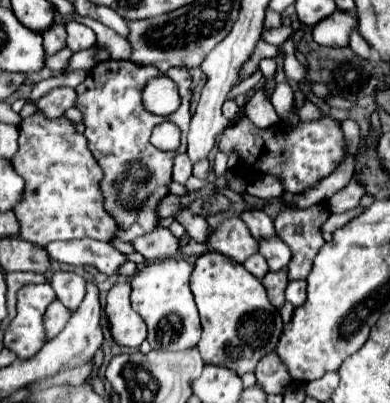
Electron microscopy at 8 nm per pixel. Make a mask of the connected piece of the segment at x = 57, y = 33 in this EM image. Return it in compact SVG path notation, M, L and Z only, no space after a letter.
M53 23L49 29L43 31L43 45L47 49L47 55L59 51L65 45L65 25L63 23Z

